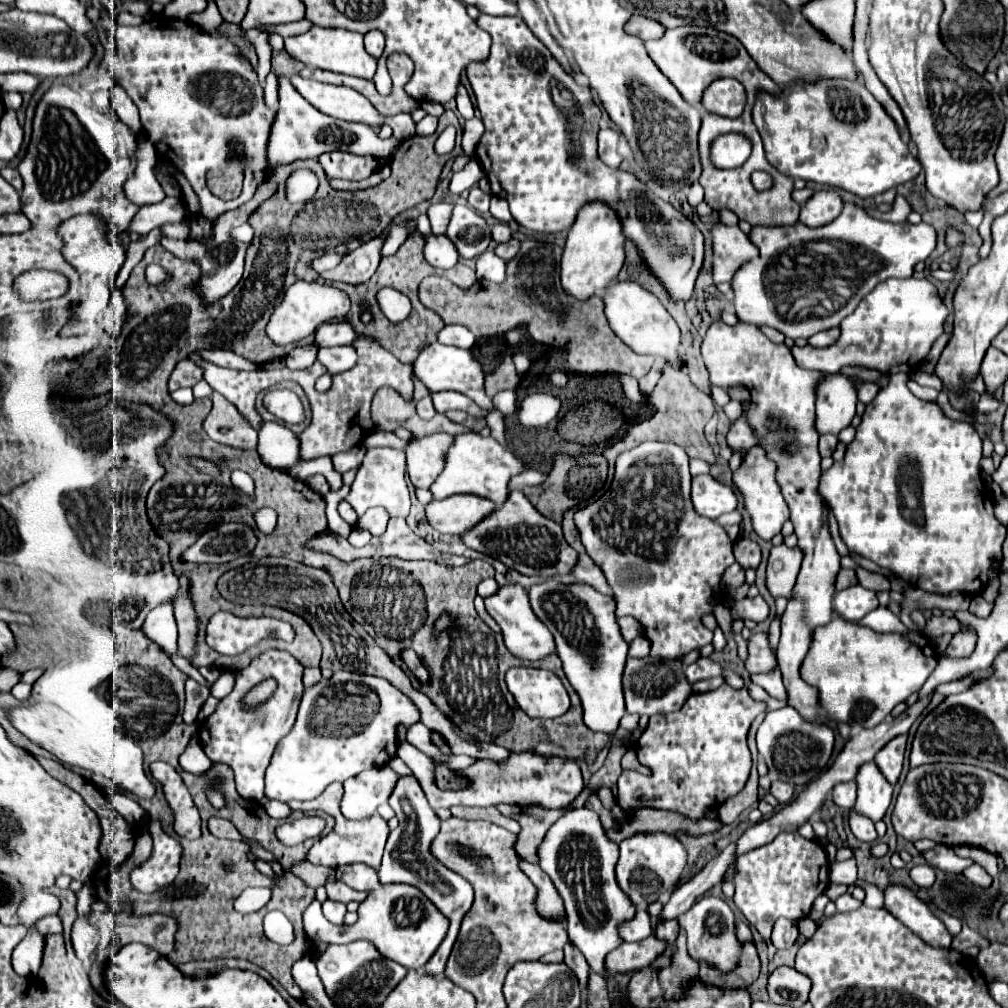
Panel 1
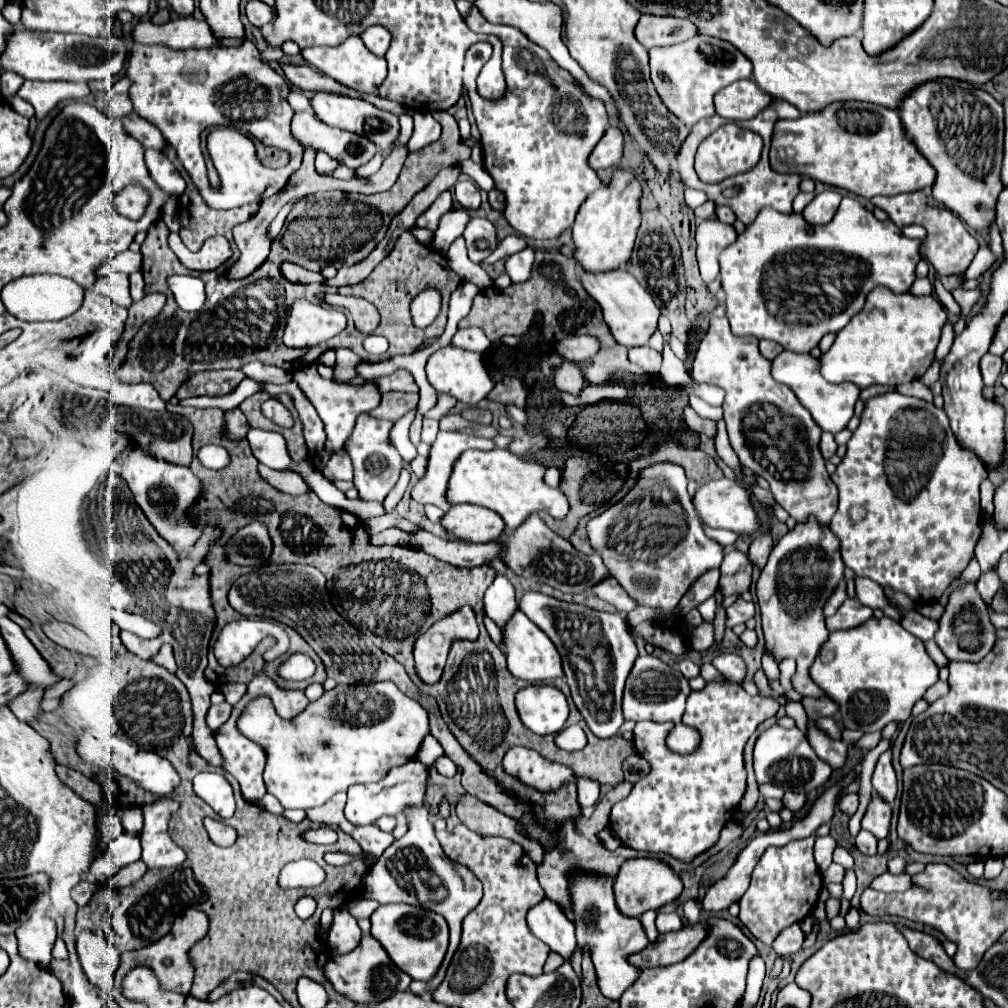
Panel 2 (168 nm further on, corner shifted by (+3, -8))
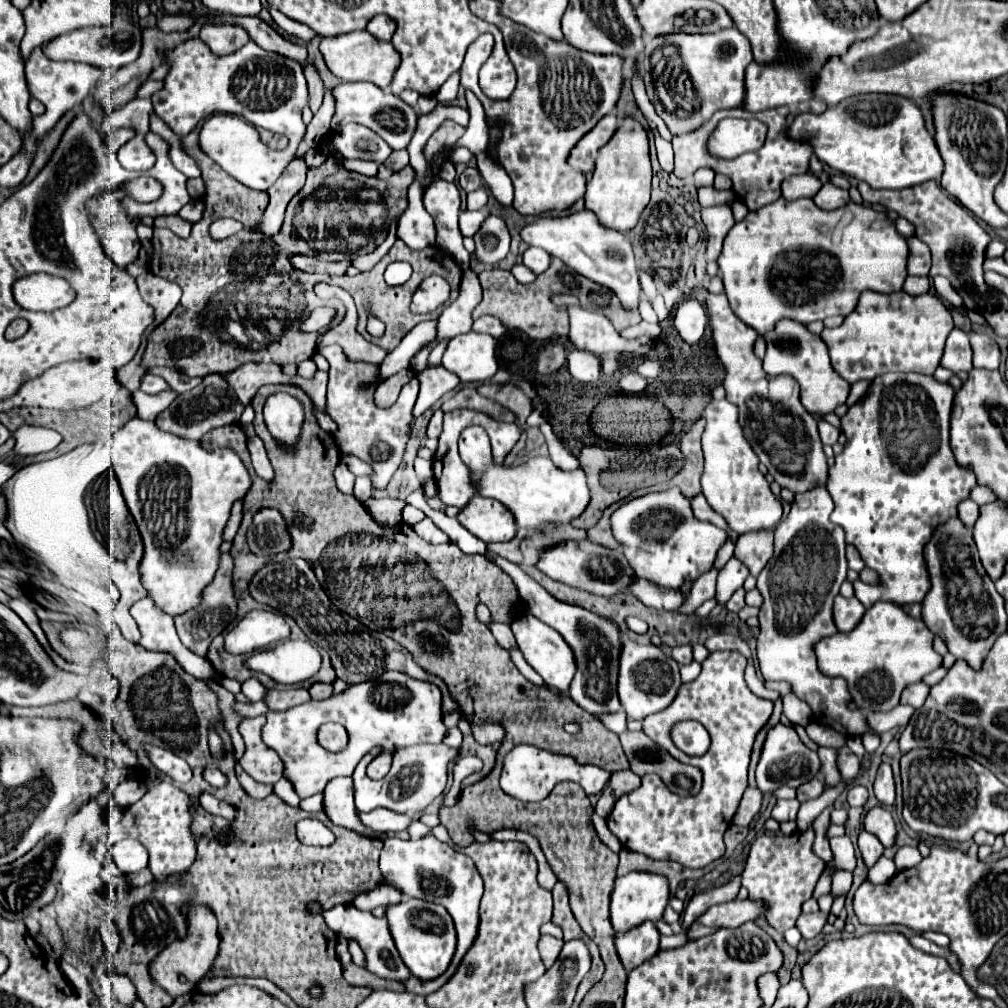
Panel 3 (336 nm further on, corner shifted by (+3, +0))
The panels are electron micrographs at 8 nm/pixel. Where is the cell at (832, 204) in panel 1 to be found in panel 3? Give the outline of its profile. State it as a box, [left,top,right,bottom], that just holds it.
[814,182,850,210]

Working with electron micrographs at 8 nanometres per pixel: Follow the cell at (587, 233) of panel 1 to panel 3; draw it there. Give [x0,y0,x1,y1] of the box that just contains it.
[586,118,650,232]

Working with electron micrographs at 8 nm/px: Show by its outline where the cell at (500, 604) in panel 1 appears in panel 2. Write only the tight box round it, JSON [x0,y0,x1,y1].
[502,610,562,684]

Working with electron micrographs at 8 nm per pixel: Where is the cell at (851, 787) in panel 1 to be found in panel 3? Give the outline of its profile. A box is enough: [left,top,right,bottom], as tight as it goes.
[848,784,868,806]

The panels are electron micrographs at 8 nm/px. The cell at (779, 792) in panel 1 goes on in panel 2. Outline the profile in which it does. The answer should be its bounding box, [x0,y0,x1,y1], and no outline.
[782,792,806,812]

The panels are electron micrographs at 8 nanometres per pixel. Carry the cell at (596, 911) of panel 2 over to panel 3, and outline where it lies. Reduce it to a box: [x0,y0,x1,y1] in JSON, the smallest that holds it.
[616,922,660,972]

